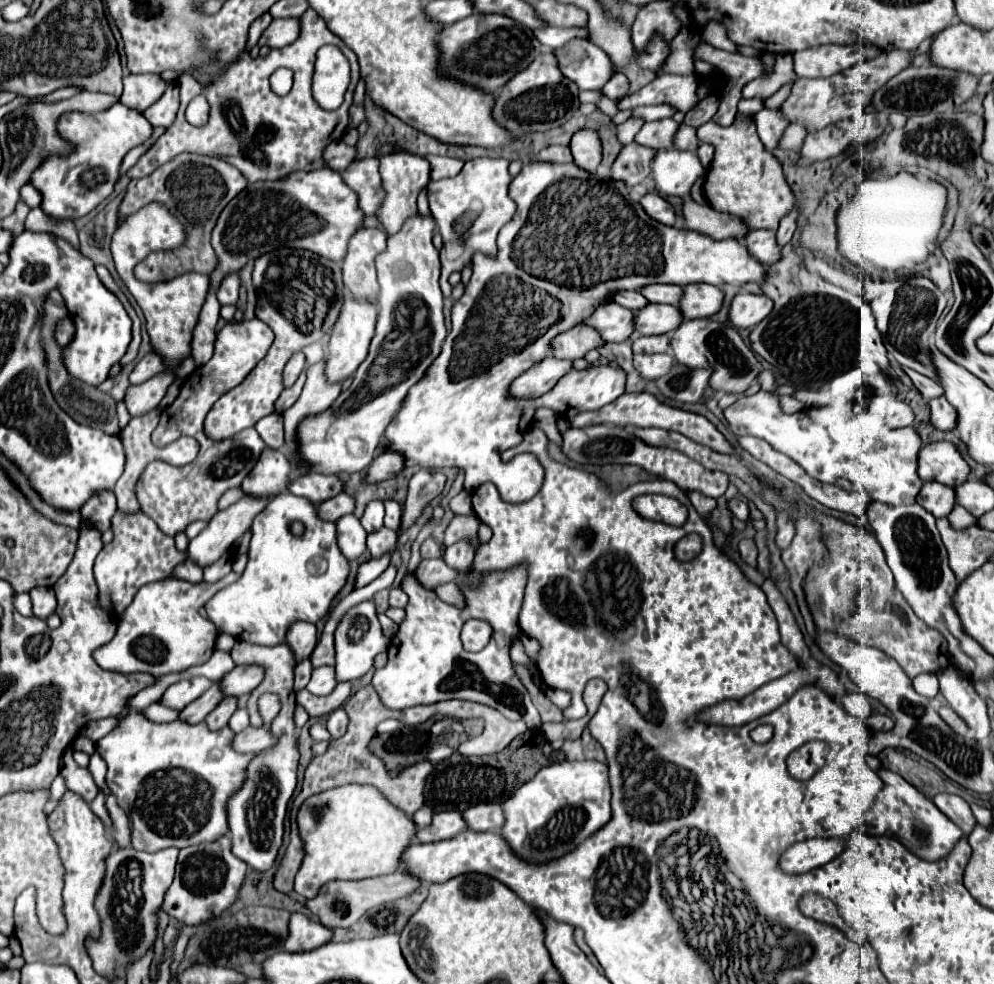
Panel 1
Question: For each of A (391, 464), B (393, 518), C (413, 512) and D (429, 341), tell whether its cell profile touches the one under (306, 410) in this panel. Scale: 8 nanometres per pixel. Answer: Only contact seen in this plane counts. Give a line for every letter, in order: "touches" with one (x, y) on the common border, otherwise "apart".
A: apart
B: apart
C: apart
D: touches (298, 427)

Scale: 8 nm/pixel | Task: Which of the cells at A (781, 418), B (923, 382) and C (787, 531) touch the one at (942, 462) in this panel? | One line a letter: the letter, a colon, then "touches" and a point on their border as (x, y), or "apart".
A: touches (917, 465)
B: apart
C: apart

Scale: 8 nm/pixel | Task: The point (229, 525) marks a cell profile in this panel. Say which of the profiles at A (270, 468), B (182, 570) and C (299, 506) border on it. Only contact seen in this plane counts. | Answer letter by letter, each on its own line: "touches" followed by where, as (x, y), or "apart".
A: touches (255, 497)
B: touches (194, 563)
C: touches (257, 514)

